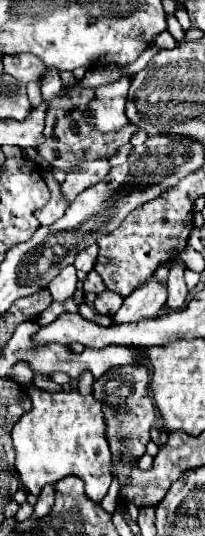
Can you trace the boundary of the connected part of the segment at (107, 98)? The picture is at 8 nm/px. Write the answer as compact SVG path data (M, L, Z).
M123 77L115 83L97 87L97 95L89 103L89 109L85 111L85 117L101 133L117 131L127 123L125 103L127 103L129 85L131 85L131 79Z

